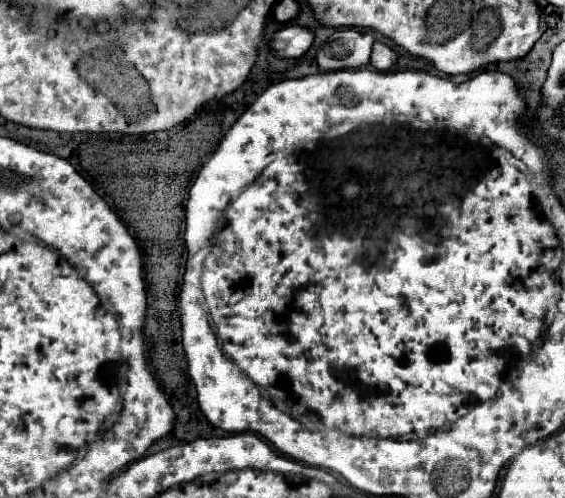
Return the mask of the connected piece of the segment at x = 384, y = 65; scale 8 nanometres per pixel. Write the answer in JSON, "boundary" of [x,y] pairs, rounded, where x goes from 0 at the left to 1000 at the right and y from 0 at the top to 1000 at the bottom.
{"boundary":[[[665,82],[658,94],[658,114],[655,114],[658,135],[669,143],[683,143],[697,131],[697,122],[701,122],[701,106],[683,86]]]}

